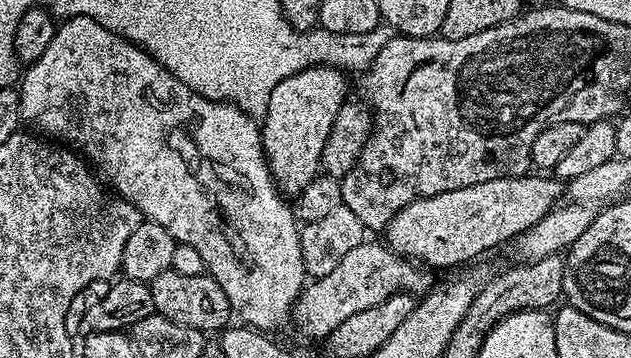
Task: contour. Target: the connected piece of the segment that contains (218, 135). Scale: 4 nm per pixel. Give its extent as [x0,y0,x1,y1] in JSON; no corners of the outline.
[17,18,305,332]

